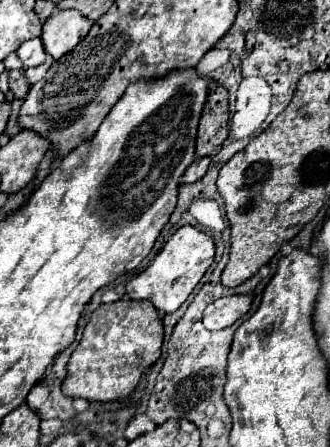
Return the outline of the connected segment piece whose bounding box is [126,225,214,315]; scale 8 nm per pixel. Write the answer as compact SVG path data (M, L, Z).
M192 225L180 227L166 243L166 247L154 257L154 261L126 285L126 293L130 299L148 299L154 303L154 307L166 315L176 311L192 293L192 289L198 285L206 269L210 267L214 259L214 239L194 229Z

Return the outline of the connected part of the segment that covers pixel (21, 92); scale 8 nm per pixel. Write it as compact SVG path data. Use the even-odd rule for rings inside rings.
M10 71L10 73L8 73L8 85L10 85L10 91L14 93L16 99L22 99L22 97L28 93L28 87L30 87L30 85L26 83L22 71Z

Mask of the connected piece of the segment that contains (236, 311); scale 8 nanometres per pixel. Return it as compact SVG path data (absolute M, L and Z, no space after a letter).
M230 295L230 297L216 299L204 311L202 323L210 331L224 329L224 327L232 325L234 321L238 321L250 309L250 305L252 305L250 295Z

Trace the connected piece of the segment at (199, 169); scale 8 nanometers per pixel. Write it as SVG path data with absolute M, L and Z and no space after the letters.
M210 157L196 159L196 161L186 169L186 173L184 173L182 181L184 181L184 183L196 183L198 179L202 179L202 177L204 177L204 173L206 173L208 165L210 165Z

